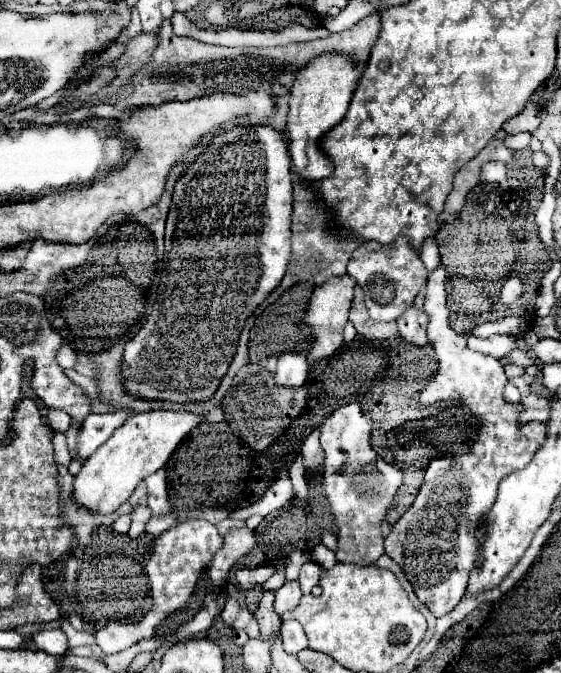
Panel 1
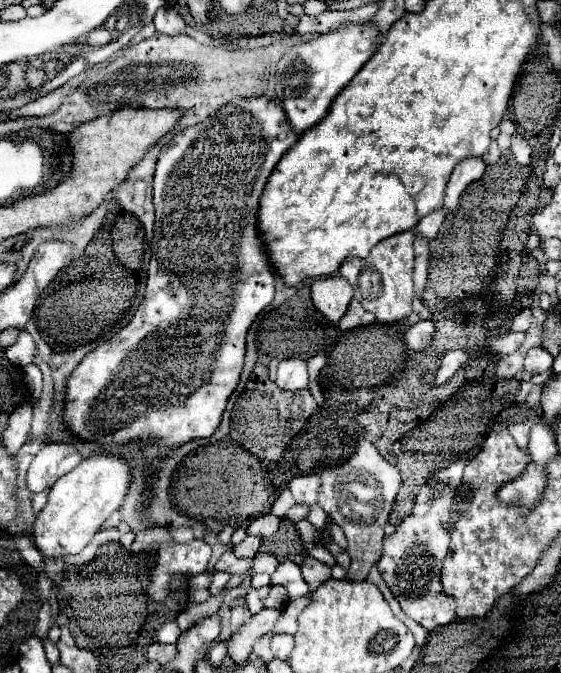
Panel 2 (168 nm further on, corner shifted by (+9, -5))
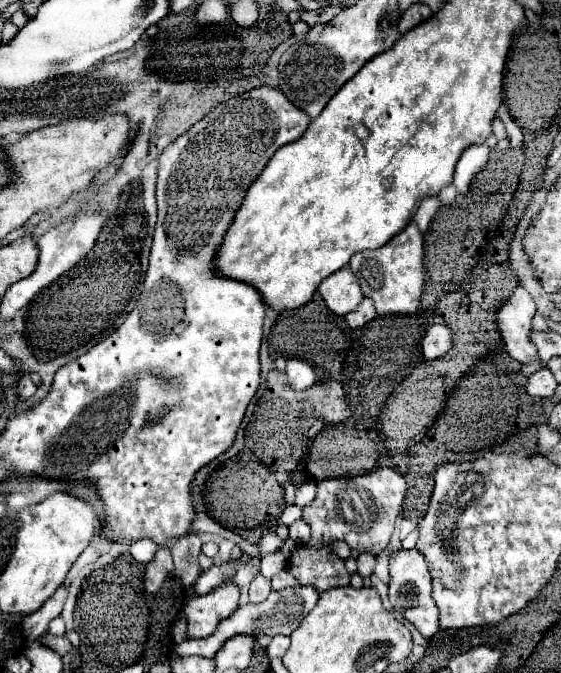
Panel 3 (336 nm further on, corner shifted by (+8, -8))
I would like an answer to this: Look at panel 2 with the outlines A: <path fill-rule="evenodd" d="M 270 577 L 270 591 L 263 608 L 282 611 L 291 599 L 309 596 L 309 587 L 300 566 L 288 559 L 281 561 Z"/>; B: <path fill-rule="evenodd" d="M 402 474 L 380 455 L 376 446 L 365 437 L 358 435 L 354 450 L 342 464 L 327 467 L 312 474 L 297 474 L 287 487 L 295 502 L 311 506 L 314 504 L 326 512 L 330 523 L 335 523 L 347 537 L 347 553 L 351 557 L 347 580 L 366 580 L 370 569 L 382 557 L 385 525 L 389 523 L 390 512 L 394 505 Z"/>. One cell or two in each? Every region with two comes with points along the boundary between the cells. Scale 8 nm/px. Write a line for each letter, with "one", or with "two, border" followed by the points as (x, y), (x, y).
A: two, border (271, 586), (273, 584), (281, 584), (291, 598)
B: two, border (319, 472), (320, 485), (317, 493), (317, 503)

